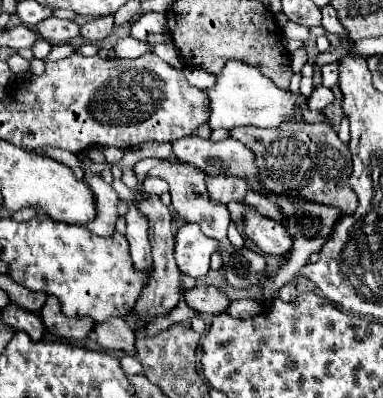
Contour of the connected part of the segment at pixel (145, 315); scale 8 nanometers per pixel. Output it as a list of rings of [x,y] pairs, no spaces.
[[[142,159],[136,163],[134,167],[134,173],[136,173],[136,181],[138,181],[138,189],[134,189],[136,195],[140,195],[142,199],[136,199],[134,205],[138,207],[138,211],[146,217],[148,221],[148,237],[150,237],[150,243],[152,243],[152,259],[154,259],[154,267],[152,267],[152,273],[150,273],[150,279],[148,279],[148,285],[142,289],[134,309],[136,313],[140,315],[138,321],[152,321],[154,317],[158,315],[164,315],[168,309],[176,307],[176,303],[182,299],[182,285],[180,285],[180,273],[178,273],[178,265],[176,265],[176,259],[174,259],[174,235],[170,231],[170,221],[172,221],[172,215],[168,211],[168,207],[160,201],[158,195],[152,195],[152,193],[146,193],[142,183],[148,175],[148,171],[158,163],[158,159]]]

